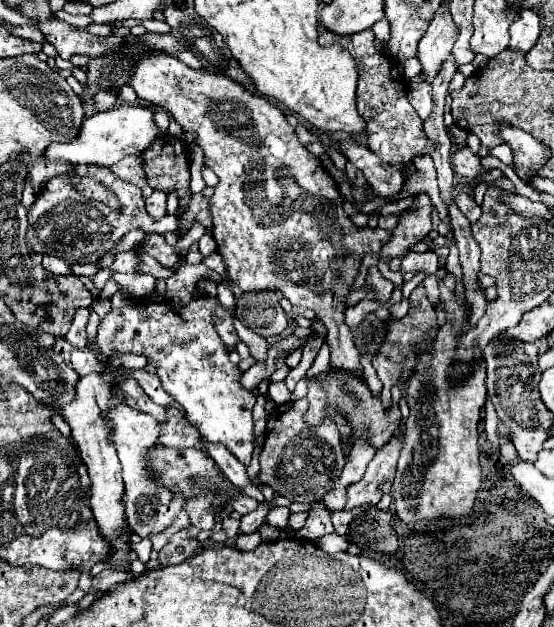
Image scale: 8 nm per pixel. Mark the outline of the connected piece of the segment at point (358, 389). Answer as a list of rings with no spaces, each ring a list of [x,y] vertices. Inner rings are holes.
[[[327,372],[323,382],[319,382],[317,376],[313,376],[309,380],[307,398],[309,398],[309,410],[305,414],[305,422],[309,426],[317,426],[317,422],[323,422],[325,416],[333,418],[335,410],[343,410],[343,414],[347,414],[347,418],[351,418],[351,426],[355,426],[355,438],[359,434],[363,434],[363,430],[367,430],[367,426],[371,426],[371,442],[375,442],[375,448],[381,448],[383,444],[387,444],[391,440],[391,436],[401,420],[401,412],[397,406],[393,406],[391,412],[383,410],[381,400],[373,398],[367,382],[351,378],[351,374]]]

